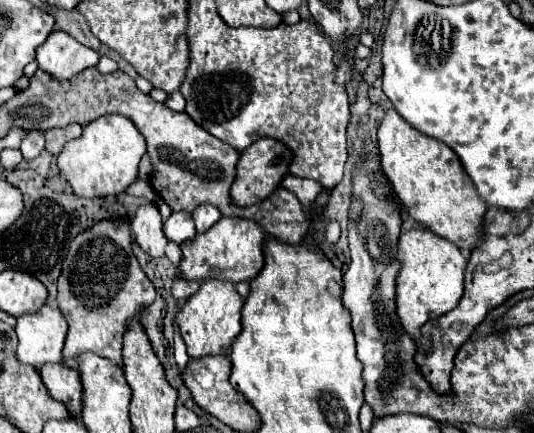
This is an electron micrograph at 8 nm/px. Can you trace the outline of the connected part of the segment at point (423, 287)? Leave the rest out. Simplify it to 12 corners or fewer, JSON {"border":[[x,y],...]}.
{"border":[[426,228],[400,236],[398,322],[420,328],[456,308],[468,260]]}

